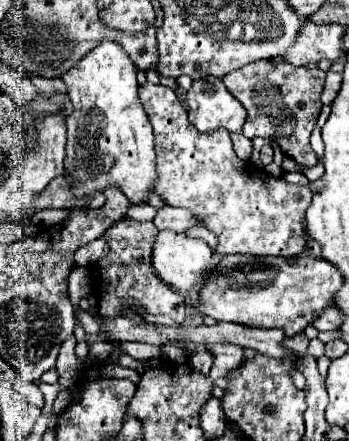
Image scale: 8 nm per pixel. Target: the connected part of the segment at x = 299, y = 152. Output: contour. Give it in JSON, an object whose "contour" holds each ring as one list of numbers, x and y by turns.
{"contour":[[271,60,251,62,239,70,233,70,223,78,227,90,243,104,247,110,247,122,243,134,247,138,269,138,277,142,285,156,293,158,297,164,315,166,317,156,309,144,309,136,317,124,321,112,321,90,325,84,323,70,301,70,289,62,273,64]]}

